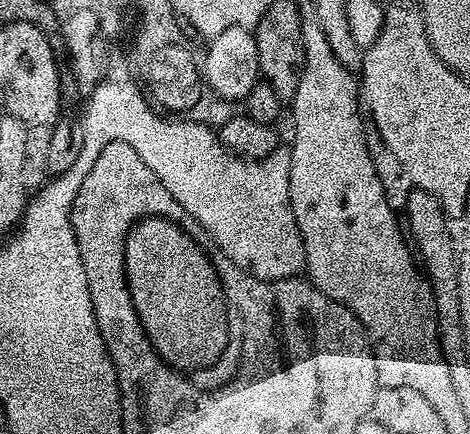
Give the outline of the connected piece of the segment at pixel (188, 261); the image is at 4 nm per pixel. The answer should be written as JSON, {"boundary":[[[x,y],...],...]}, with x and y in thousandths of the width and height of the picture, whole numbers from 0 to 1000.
{"boundary":[[[343,498],[294,507],[266,553],[266,638],[279,696],[287,705],[287,724],[296,724],[309,776],[362,843],[396,862],[423,857],[426,843],[447,841],[489,800],[487,772],[479,767],[479,753],[487,749],[487,712],[474,687],[474,666],[466,659],[466,641],[447,634],[445,645],[417,645],[411,638],[426,627],[445,631],[453,624],[447,583],[436,578],[379,516]]]}

